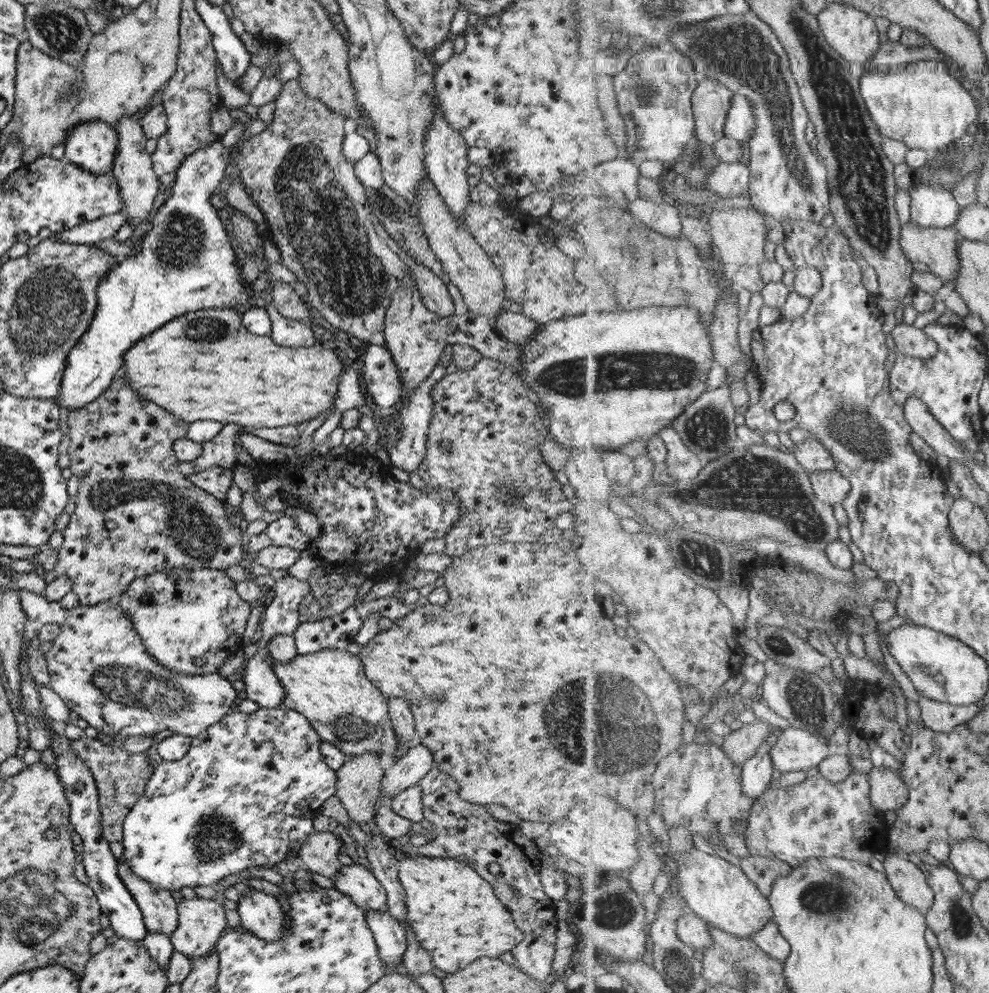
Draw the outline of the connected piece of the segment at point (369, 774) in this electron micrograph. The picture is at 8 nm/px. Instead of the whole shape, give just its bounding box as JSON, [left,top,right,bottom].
[334,753,384,828]

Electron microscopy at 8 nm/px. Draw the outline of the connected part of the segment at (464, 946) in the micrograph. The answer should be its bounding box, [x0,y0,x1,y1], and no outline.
[396,857,522,974]

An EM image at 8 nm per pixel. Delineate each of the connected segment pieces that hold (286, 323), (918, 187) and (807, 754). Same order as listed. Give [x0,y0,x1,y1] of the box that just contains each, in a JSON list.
[[264,305,317,348],[909,183,962,228],[770,727,830,774]]

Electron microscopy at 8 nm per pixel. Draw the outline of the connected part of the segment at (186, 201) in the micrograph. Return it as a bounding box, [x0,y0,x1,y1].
[55,141,253,410]

